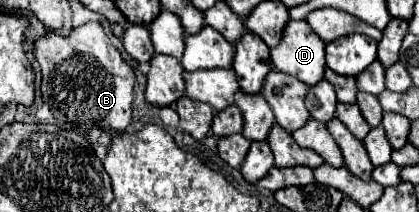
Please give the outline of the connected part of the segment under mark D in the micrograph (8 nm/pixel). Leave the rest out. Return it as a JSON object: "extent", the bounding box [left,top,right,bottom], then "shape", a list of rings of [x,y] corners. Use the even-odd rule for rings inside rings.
{"extent":[271,21,325,85],"shape":[[[289,21],[283,31],[283,41],[271,49],[271,65],[297,77],[305,85],[317,85],[325,71],[325,43],[313,33],[307,21]]]}

